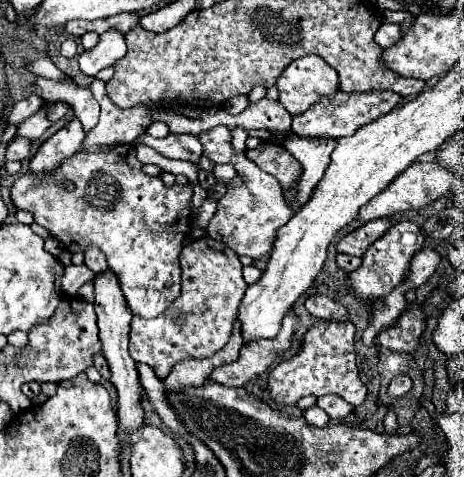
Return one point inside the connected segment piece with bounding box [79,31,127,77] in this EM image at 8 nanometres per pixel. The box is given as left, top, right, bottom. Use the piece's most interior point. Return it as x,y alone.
111,46

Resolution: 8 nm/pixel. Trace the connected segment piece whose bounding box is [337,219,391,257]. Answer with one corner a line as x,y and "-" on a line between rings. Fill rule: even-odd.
373,219
371,223
359,225
355,231
347,233
339,243
337,243
337,251
339,253
347,253
347,255
355,255
361,257
365,253
365,249
377,241
387,229
391,227
389,219

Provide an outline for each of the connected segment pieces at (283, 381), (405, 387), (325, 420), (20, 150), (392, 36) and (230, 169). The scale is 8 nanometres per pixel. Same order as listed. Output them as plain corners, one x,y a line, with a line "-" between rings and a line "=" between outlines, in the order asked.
317,323
309,327
309,331
303,335
301,351
293,355
289,361
279,363
271,377
269,377
269,391
271,397
279,405
295,405
301,397
307,395
339,395
351,405
359,405
367,397
367,389
359,379
359,371
355,365
355,341
353,341
355,327
351,323
=
397,375
391,383
389,383
389,395
391,397
401,397
405,393
411,391
411,379
407,375
=
317,405
305,409
305,411
303,411
303,417
305,417
307,423
311,423
311,425
315,425
315,427
325,427
325,425
329,425
329,415
327,415
321,407
317,407
=
15,139
13,143
9,143
7,147
7,161
23,161
29,157
29,147
31,147
31,141
29,139
=
383,23
375,35
375,43
381,45
383,49
393,47
395,43
399,43
403,37
403,31
399,25
391,25
391,23
=
233,163
215,165
215,169
213,169
213,175
215,175
215,179
217,179
217,181
229,181
229,179
231,179
235,173
237,173
237,171
235,171

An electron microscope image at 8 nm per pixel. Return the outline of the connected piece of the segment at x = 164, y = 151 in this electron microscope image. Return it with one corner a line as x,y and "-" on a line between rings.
143,133
143,135
137,137
137,141
141,145
153,147
155,151
159,151
161,155
165,155
169,159
181,159
181,161
191,161
191,163
199,165
199,157
203,155
203,147
201,147
199,138
195,137
197,136
191,134
176,135
169,133
163,139
155,139
155,137

